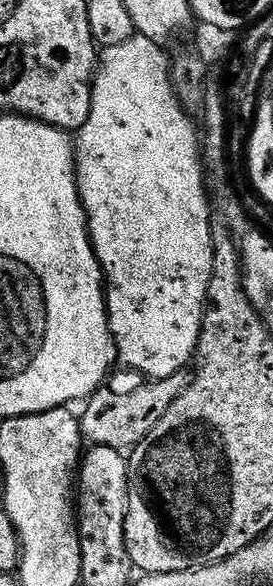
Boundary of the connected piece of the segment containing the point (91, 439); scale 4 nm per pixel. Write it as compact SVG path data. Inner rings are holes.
M179 373L150 385L154 387L134 391L131 395L122 395L119 399L112 400L107 407L101 407L100 404L91 402L86 416L81 416L80 419L83 440L90 447L111 447L123 453L129 452L129 447L144 442L146 438L149 440L153 436L154 430L158 428L158 423L164 417L164 413L168 413L174 398L186 390L188 379L187 376L184 376L185 374Z

